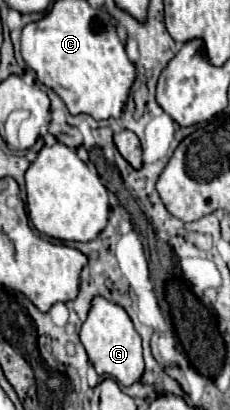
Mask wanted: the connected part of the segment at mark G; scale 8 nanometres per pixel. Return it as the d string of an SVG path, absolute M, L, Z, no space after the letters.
M103 297L93 299L93 307L89 311L87 321L81 327L81 343L95 367L95 371L103 377L115 379L119 385L133 385L143 375L143 353L141 353L141 339L133 329L133 323L127 311Z

